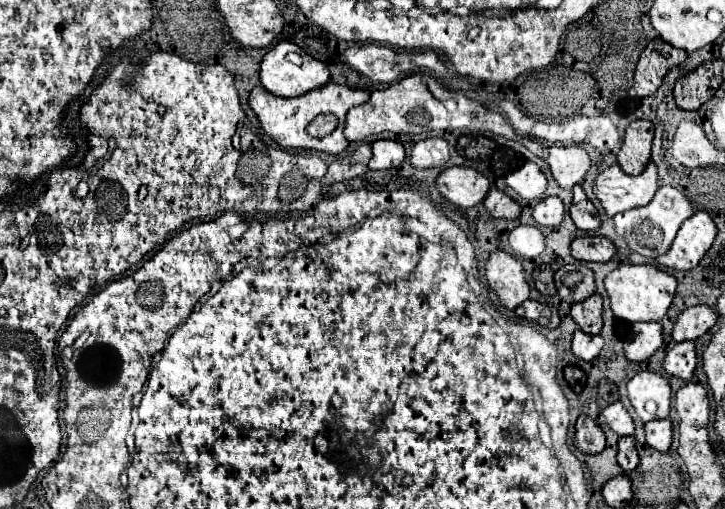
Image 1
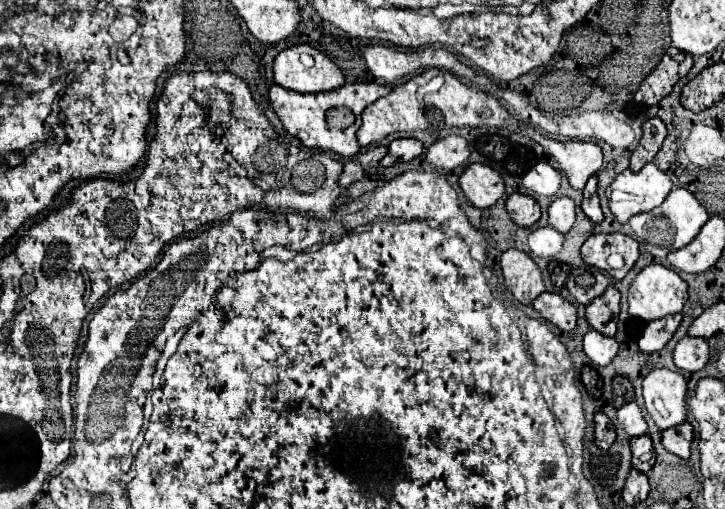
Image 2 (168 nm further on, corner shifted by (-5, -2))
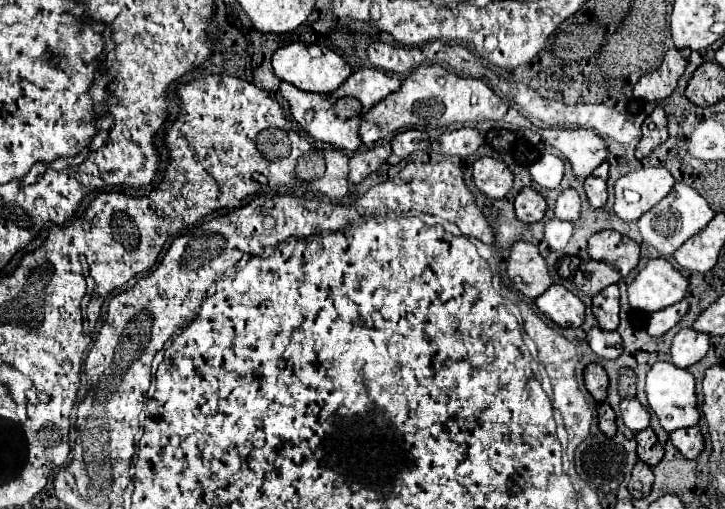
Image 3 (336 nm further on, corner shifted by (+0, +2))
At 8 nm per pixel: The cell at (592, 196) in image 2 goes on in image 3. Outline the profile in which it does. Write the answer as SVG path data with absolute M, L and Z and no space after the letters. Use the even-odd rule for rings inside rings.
M603 162L591 178L585 178L585 192L593 208L601 208L607 202L607 178L609 178L609 162Z

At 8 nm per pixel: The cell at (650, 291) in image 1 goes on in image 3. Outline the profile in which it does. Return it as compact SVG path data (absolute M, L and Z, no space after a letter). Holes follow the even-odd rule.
M665 258L649 260L627 288L631 308L657 312L679 300L687 292L687 278Z

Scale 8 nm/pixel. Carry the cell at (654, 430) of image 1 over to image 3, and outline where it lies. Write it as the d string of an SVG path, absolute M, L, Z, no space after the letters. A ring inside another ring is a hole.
M699 426L693 428L683 428L679 432L671 432L671 442L675 444L675 448L689 460L697 458L703 452L703 434L699 430Z

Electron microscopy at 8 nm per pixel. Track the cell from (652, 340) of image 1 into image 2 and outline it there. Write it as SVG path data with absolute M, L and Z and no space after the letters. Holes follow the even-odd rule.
M672 314L660 320L648 322L644 328L644 334L638 340L638 348L646 354L662 350L668 344L668 340L674 336L676 328L680 326L680 320L682 320L682 314Z

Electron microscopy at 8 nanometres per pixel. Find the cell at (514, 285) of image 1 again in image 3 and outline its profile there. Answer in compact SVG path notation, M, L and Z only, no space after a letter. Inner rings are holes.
M529 242L513 244L507 272L513 280L513 286L531 300L541 296L553 284L545 258L541 256L539 248Z

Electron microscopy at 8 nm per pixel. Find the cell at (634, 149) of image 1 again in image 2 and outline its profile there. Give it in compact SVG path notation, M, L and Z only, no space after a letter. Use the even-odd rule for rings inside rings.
M646 120L642 124L642 140L640 140L638 148L630 156L630 170L638 172L638 170L642 170L644 164L652 162L654 156L658 154L660 146L662 146L662 142L664 142L664 138L666 138L666 128L662 126L662 128L654 130L652 122Z

